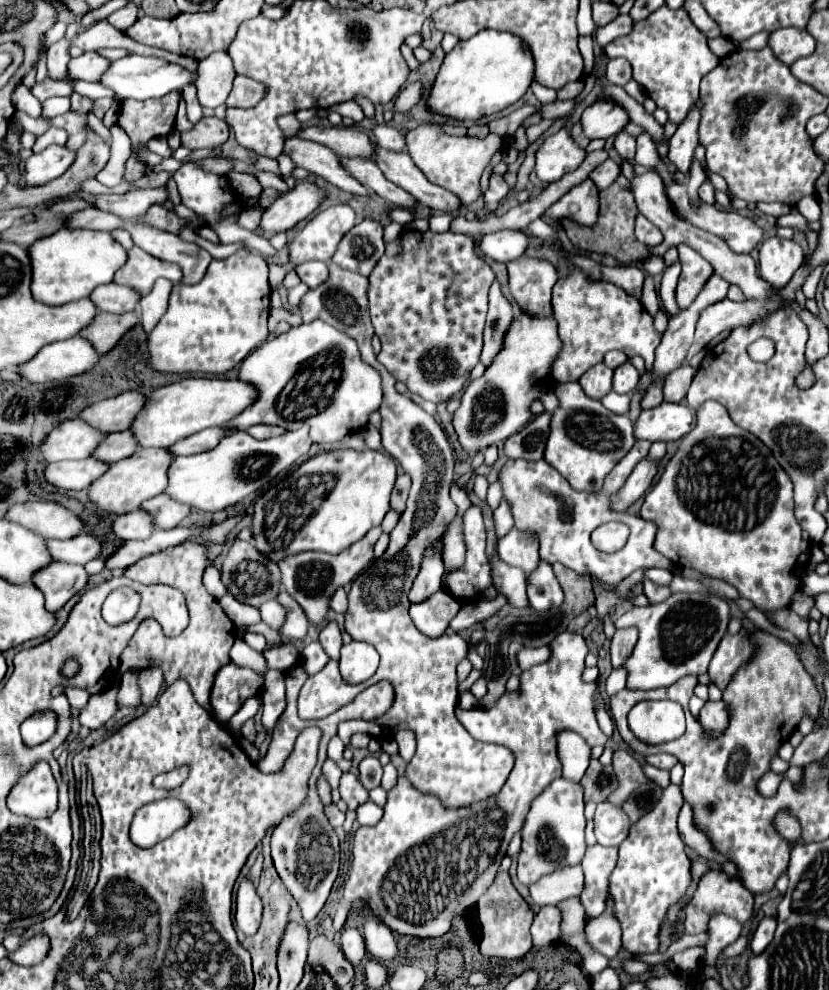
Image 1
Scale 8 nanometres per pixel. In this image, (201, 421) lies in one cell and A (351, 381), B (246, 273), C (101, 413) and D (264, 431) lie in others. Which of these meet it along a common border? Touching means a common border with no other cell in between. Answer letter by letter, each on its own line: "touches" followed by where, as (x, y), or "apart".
A: touches (248, 405)
B: touches (206, 374)
C: touches (139, 412)
D: apart

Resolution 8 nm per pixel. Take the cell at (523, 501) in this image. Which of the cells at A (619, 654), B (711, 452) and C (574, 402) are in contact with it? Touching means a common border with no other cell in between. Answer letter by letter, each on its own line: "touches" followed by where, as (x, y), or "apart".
A: apart
B: touches (654, 539)
C: touches (567, 480)

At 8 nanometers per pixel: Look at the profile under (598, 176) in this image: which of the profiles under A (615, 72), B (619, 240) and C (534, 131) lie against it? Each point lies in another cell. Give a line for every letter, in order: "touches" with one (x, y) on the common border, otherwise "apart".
A: apart
B: touches (612, 183)
C: apart

